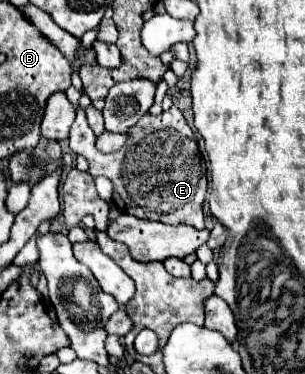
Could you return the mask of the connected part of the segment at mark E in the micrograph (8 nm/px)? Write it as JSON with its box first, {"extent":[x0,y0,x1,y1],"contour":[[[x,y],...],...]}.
{"extent":[70,107,206,229],"contour":[[[172,107],[170,111],[164,111],[160,115],[146,113],[142,117],[142,121],[138,121],[138,125],[128,129],[128,133],[130,133],[130,141],[120,151],[104,155],[95,147],[96,136],[88,127],[84,109],[78,109],[76,121],[72,123],[72,129],[70,129],[70,149],[76,155],[86,157],[90,175],[104,175],[114,183],[112,201],[116,203],[116,207],[122,213],[134,215],[138,219],[152,219],[152,221],[162,221],[162,223],[184,221],[184,223],[194,225],[196,229],[202,229],[204,227],[202,203],[204,203],[204,195],[206,195],[206,167],[204,167],[204,159],[198,151],[196,137],[192,133],[192,129],[188,127],[184,115],[176,107]]]}

